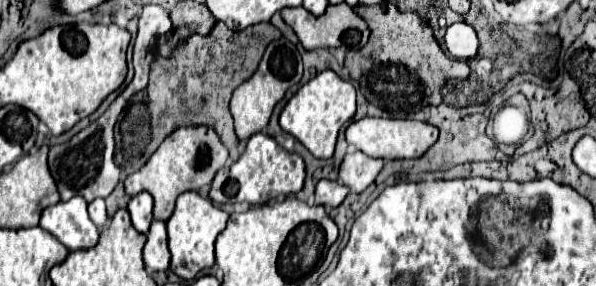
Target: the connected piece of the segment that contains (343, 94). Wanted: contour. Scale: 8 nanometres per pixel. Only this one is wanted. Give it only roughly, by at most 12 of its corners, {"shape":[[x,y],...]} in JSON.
{"shape":[[321,71],[283,107],[279,125],[331,159],[355,115],[355,87]]}

